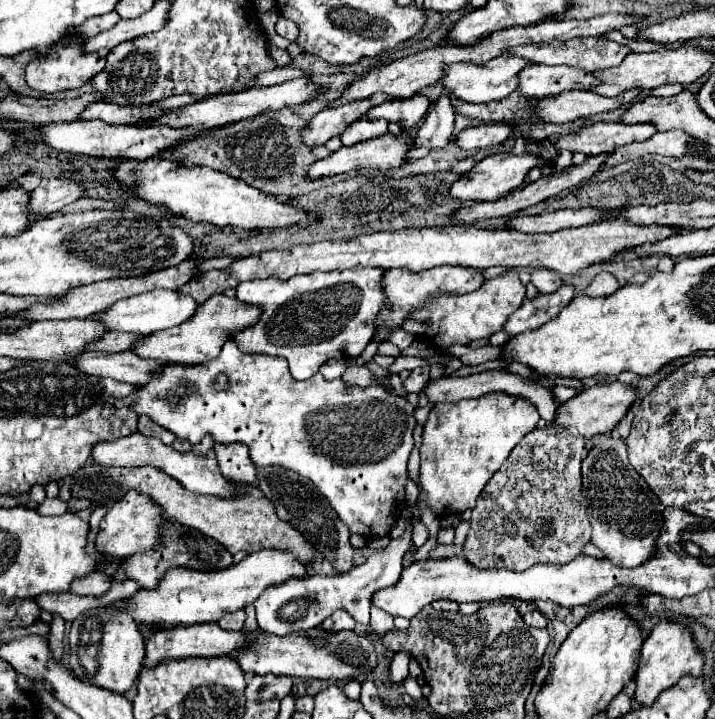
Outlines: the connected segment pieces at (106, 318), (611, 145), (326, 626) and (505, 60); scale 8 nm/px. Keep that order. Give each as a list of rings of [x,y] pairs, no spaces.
[[[154,289],[154,291],[148,291],[148,293],[118,301],[118,305],[102,311],[100,321],[104,325],[110,325],[110,331],[130,331],[130,333],[150,335],[150,333],[180,325],[182,321],[188,321],[196,313],[196,309],[198,309],[198,303],[190,295],[184,295],[180,291]]]
[[[596,123],[596,125],[584,125],[576,129],[574,133],[560,135],[552,139],[552,143],[558,149],[570,149],[572,153],[582,151],[586,155],[594,153],[612,153],[614,149],[634,143],[634,141],[646,141],[650,139],[658,129],[652,123],[640,123],[640,125],[622,125],[622,123]]]
[[[338,611],[322,623],[322,629],[330,631],[330,633],[338,633],[338,631],[354,631],[354,625],[356,625],[356,621],[350,615]]]
[[[500,55],[486,65],[474,65],[474,63],[454,63],[446,67],[446,75],[442,79],[442,85],[450,89],[456,97],[468,101],[468,103],[490,103],[508,97],[518,87],[518,73],[532,65],[530,59],[518,57],[518,55]]]

